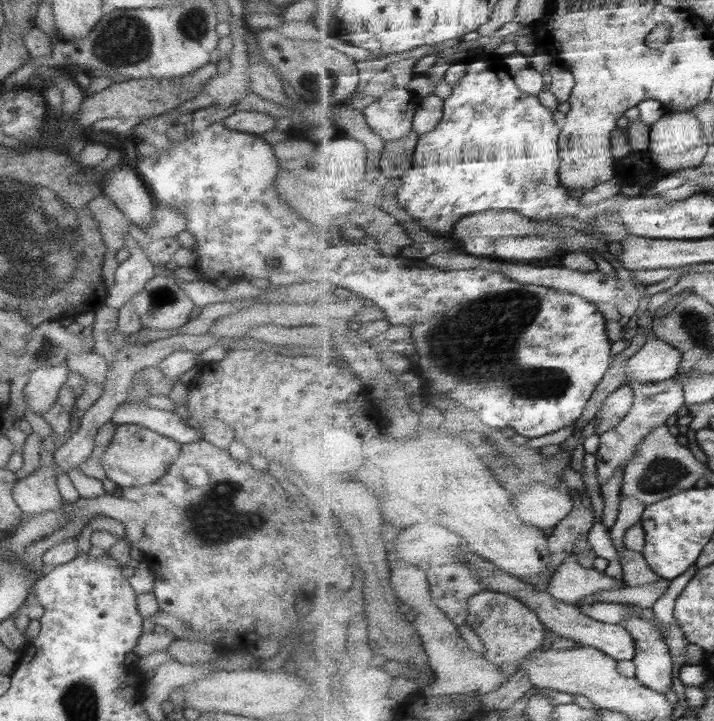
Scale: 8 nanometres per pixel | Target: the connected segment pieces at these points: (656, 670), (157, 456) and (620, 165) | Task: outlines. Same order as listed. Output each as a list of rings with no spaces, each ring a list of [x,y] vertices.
[[[637,604],[627,605],[627,617],[620,624],[635,638],[637,654],[632,660],[637,667],[635,682],[664,693],[672,685],[672,651],[655,624],[637,612],[639,607]]]
[[[120,424],[114,429],[107,450],[101,456],[105,477],[119,488],[152,484],[162,478],[180,456],[182,445],[138,424]]]
[[[650,151],[632,152],[625,158],[618,160],[616,168],[617,176],[620,177],[622,183],[639,183],[641,188],[669,176],[669,171],[654,166],[654,159],[651,158]]]

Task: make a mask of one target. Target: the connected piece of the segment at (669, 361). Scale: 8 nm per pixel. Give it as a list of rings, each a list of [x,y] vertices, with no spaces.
[[[637,281],[635,284],[639,288],[639,292],[641,292],[635,323],[638,327],[644,329],[644,334],[647,336],[647,344],[627,360],[627,366],[625,366],[627,384],[633,380],[651,384],[672,379],[673,376],[683,373],[679,372],[679,364],[681,364],[682,358],[681,351],[671,346],[667,341],[655,336],[653,331],[654,316],[649,315],[646,309],[649,302],[649,297],[644,294],[646,285]]]

